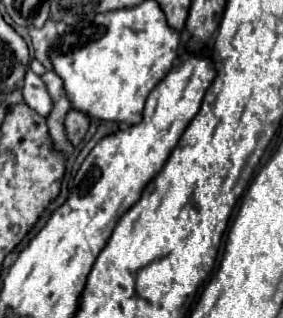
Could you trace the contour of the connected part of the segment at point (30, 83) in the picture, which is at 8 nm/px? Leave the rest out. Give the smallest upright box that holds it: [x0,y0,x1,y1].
[22,69,52,117]

